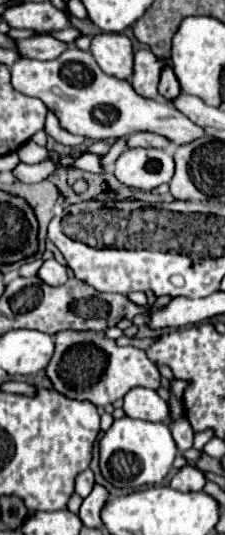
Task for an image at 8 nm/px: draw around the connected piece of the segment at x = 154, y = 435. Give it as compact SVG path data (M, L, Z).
M125 416L121 420L115 420L99 442L101 474L115 488L137 488L143 484L161 482L171 470L175 456L177 456L177 448L171 438L171 430L165 422L153 424Z

